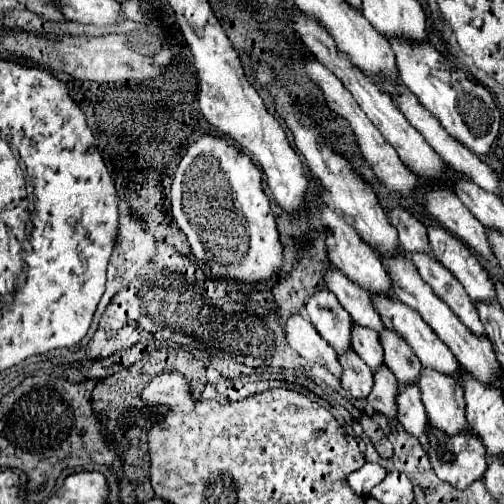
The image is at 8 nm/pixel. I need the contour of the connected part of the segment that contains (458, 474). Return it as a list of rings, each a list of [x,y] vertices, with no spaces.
[[[430,427],[430,431],[428,431],[428,457],[430,457],[432,469],[436,471],[436,475],[460,491],[468,489],[472,483],[484,479],[484,473],[488,469],[488,457],[486,457],[484,445],[480,443],[478,435],[472,435],[472,439],[468,439],[468,435],[448,437],[448,435],[440,435],[440,431]]]

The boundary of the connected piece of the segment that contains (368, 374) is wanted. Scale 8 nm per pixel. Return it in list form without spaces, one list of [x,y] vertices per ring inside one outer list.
[[[340,355],[344,367],[342,387],[360,401],[366,401],[372,391],[372,369],[358,355]]]

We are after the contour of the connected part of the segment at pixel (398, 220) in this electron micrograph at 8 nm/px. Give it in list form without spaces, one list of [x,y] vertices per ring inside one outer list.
[[[394,209],[390,213],[392,225],[398,229],[400,235],[400,243],[404,247],[404,251],[412,251],[412,253],[426,253],[430,257],[434,257],[430,241],[428,241],[428,233],[426,227],[414,219],[408,211],[404,209]]]

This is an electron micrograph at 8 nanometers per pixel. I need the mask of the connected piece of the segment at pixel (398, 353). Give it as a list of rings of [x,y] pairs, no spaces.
[[[388,329],[384,333],[380,333],[380,341],[384,347],[384,363],[396,375],[396,379],[402,385],[418,383],[422,365],[416,359],[416,355],[412,355],[412,349],[408,347],[408,343],[404,343],[404,339],[400,339],[400,335],[396,335]]]

